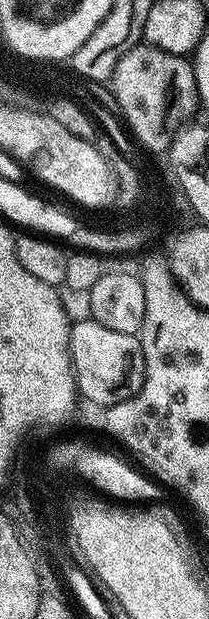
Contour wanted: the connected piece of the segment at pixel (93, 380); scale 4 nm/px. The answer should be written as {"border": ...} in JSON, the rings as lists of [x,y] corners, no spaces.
{"border":[[[75,320],[70,326],[70,362],[79,394],[97,407],[135,397],[146,378],[141,340],[133,333],[112,331],[112,327],[104,327],[99,321],[85,320]]]}

